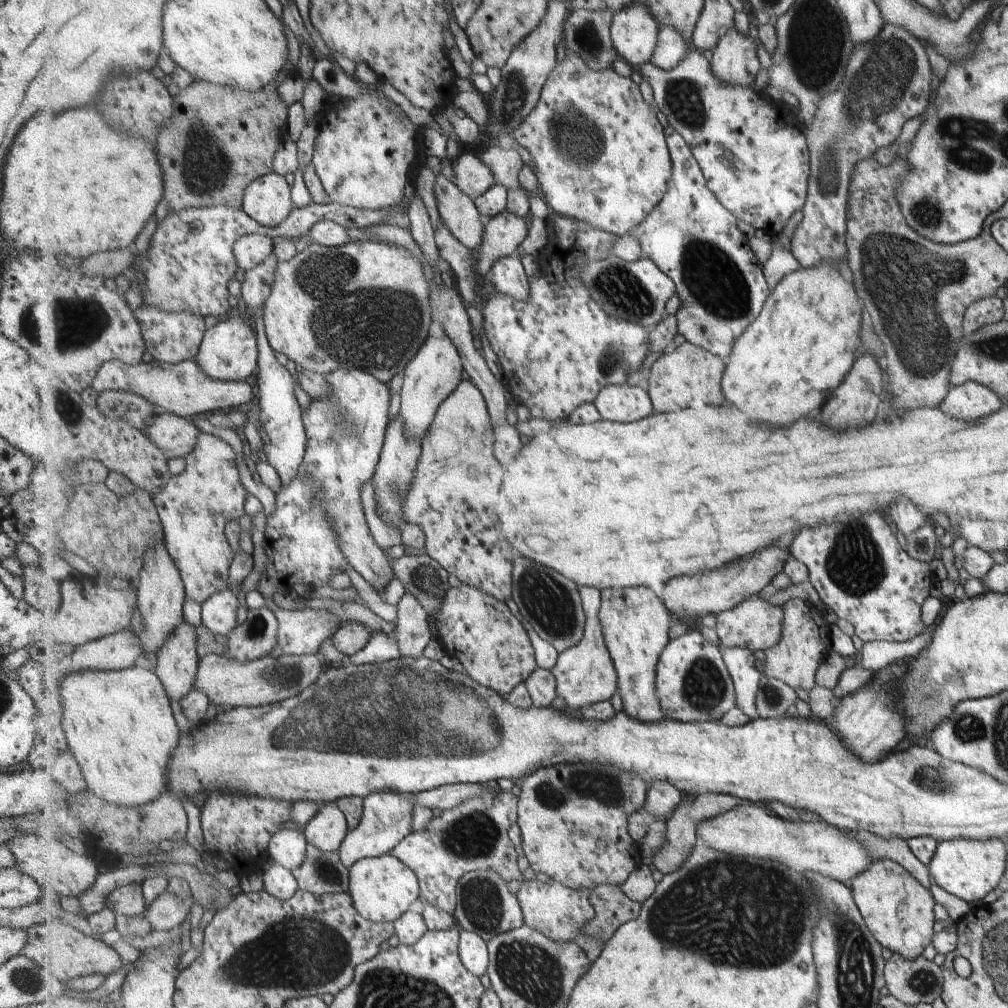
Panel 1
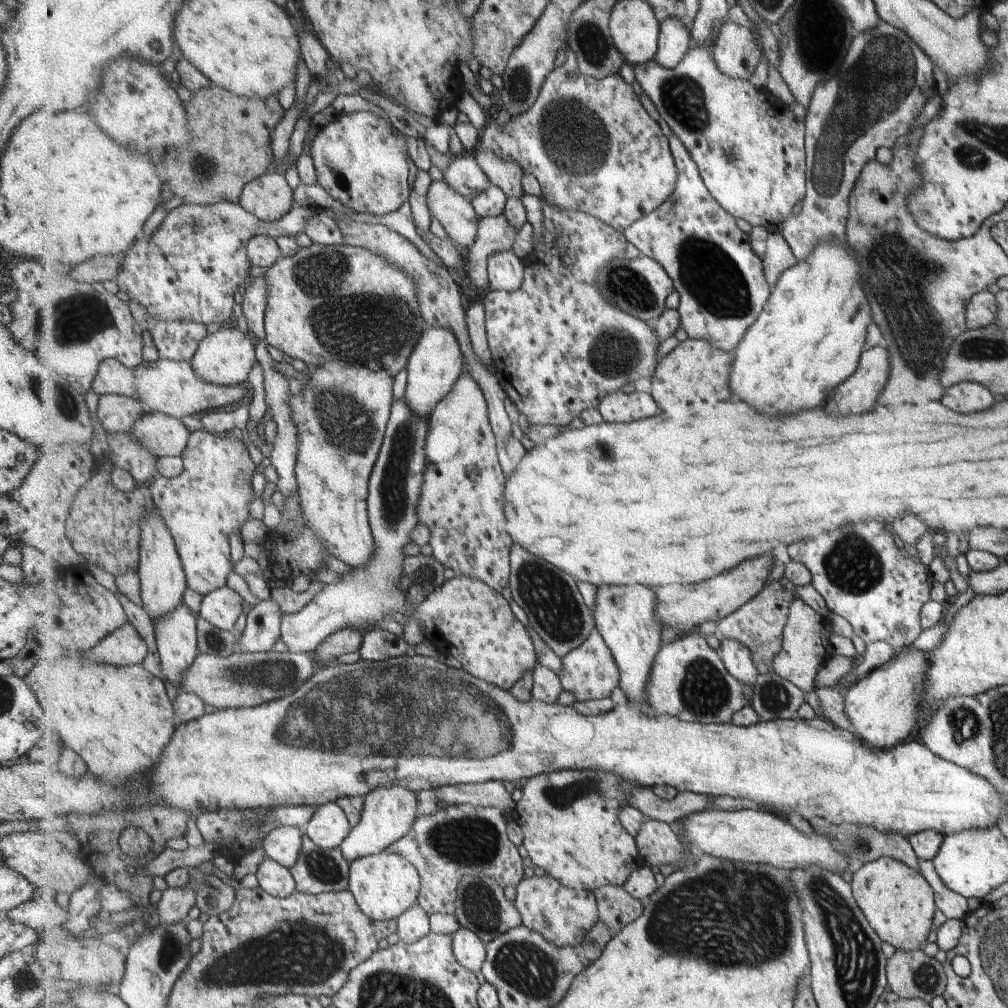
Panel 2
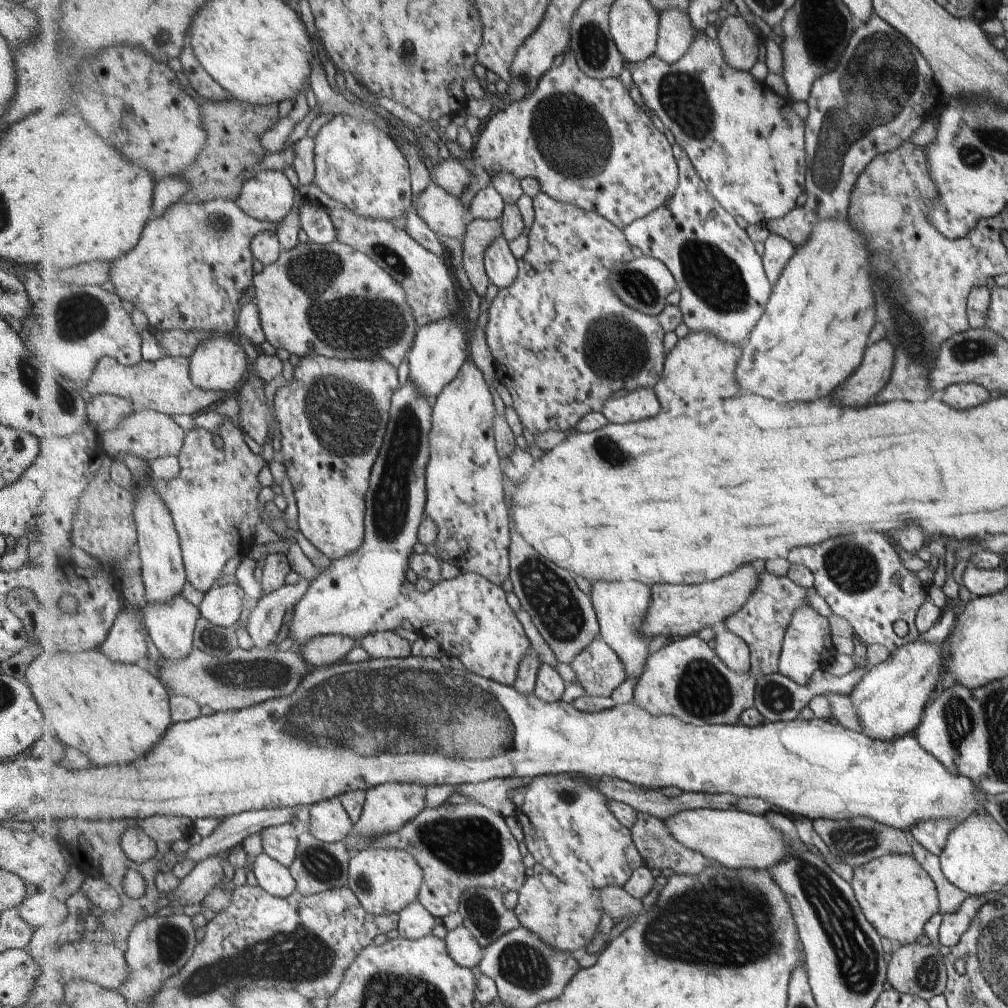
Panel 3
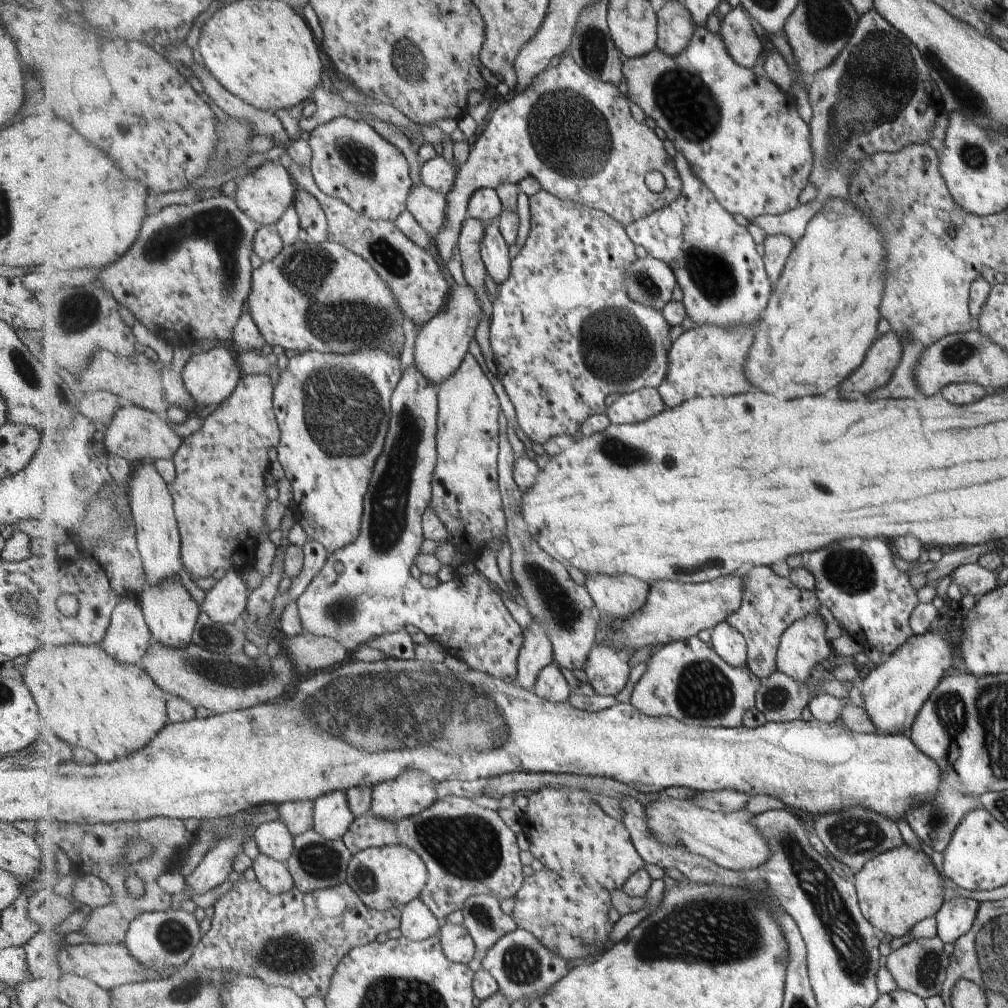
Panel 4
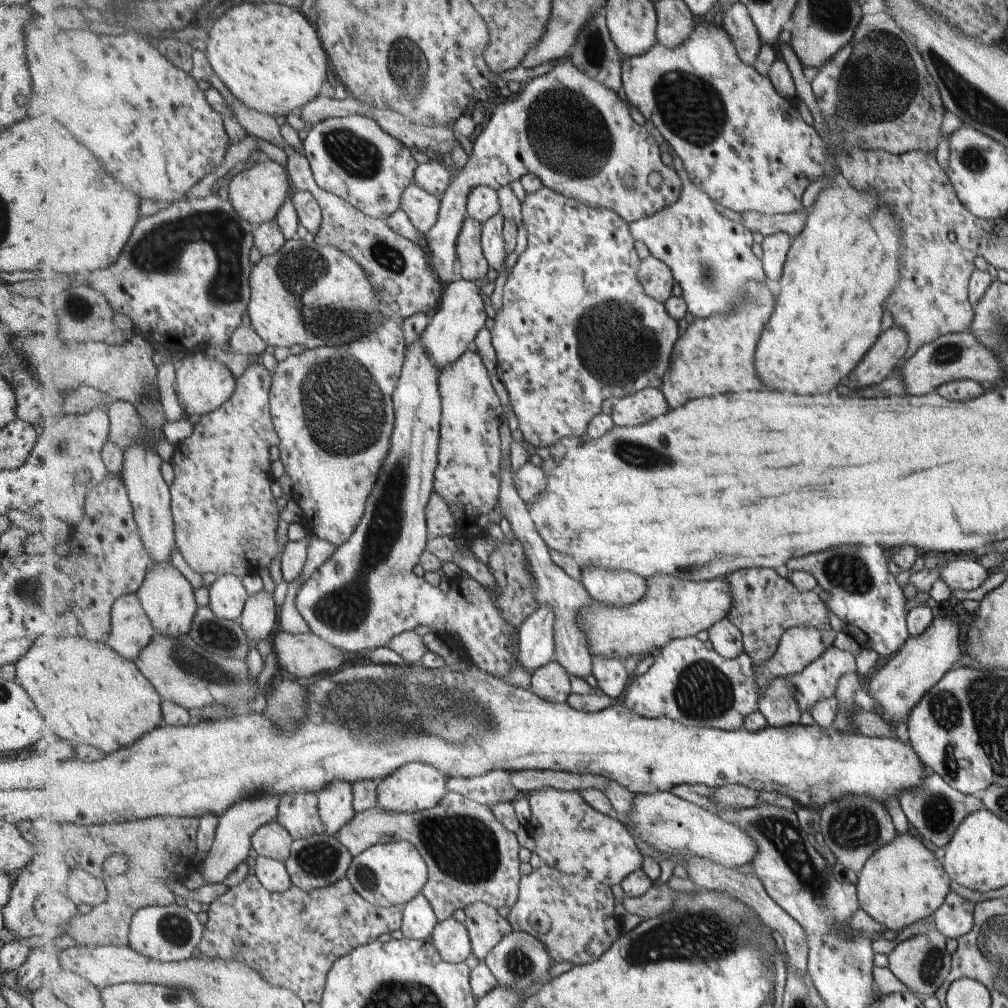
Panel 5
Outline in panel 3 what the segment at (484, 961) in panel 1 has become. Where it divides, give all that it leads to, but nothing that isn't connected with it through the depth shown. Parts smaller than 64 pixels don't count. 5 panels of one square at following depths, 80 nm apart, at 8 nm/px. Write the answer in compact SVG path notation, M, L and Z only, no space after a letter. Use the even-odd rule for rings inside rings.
M464 924L450 930L445 940L451 958L462 967L473 968L483 960L485 949Z

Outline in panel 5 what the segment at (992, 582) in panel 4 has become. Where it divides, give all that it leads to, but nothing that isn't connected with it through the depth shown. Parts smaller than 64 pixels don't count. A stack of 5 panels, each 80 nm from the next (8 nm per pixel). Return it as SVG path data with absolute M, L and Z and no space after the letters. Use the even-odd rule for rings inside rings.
M961 556L944 562L939 567L939 579L941 579L949 590L973 590L981 586L987 578L986 567L977 560Z

